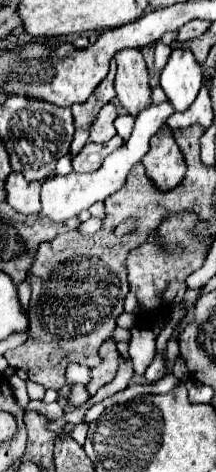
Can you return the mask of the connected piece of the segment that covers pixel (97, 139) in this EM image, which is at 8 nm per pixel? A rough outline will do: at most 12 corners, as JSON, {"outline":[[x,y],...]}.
{"outline":[[104,105],[90,129],[92,143],[116,135],[116,107]]}

